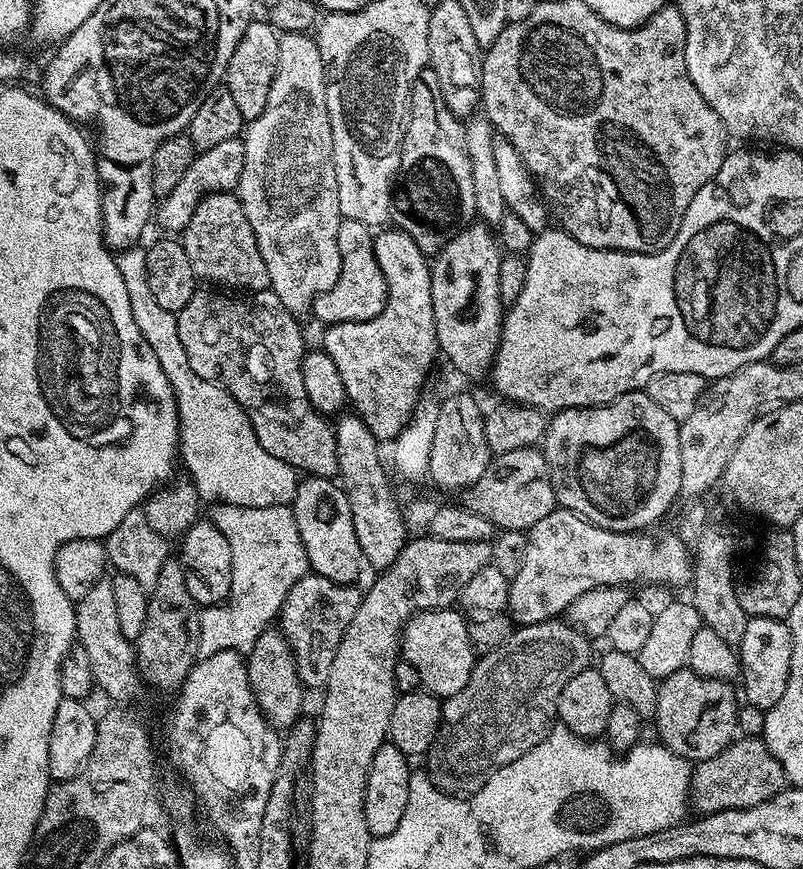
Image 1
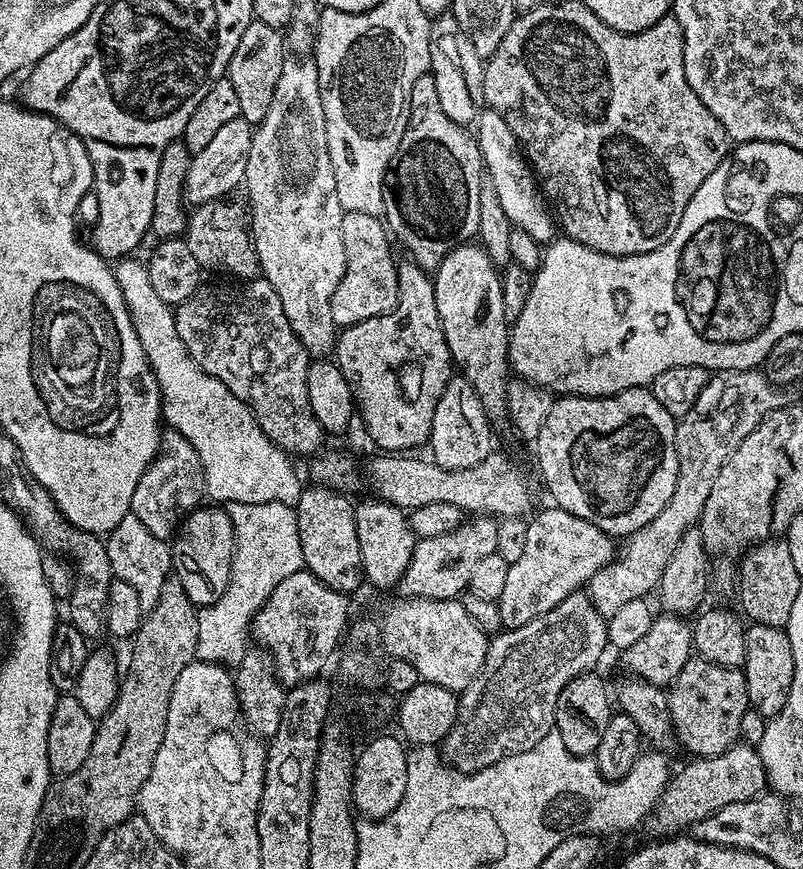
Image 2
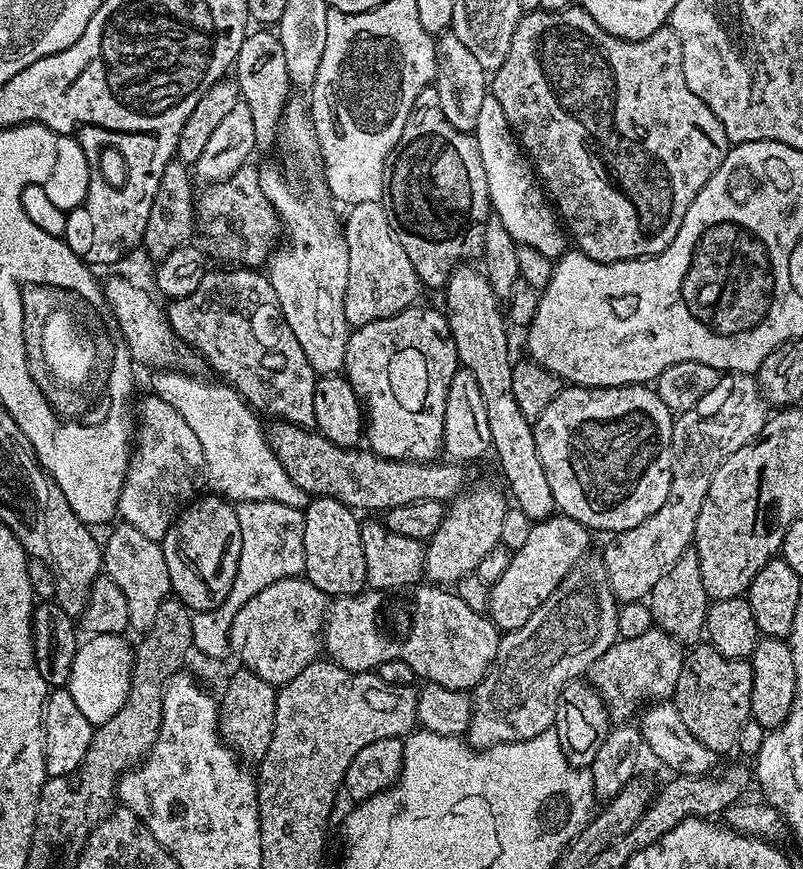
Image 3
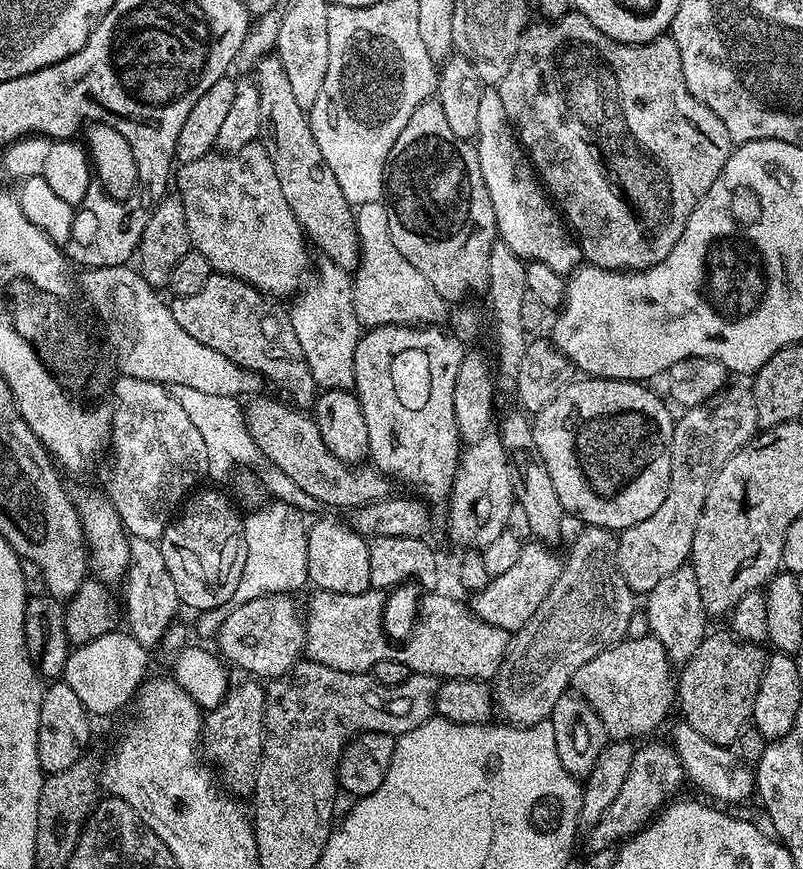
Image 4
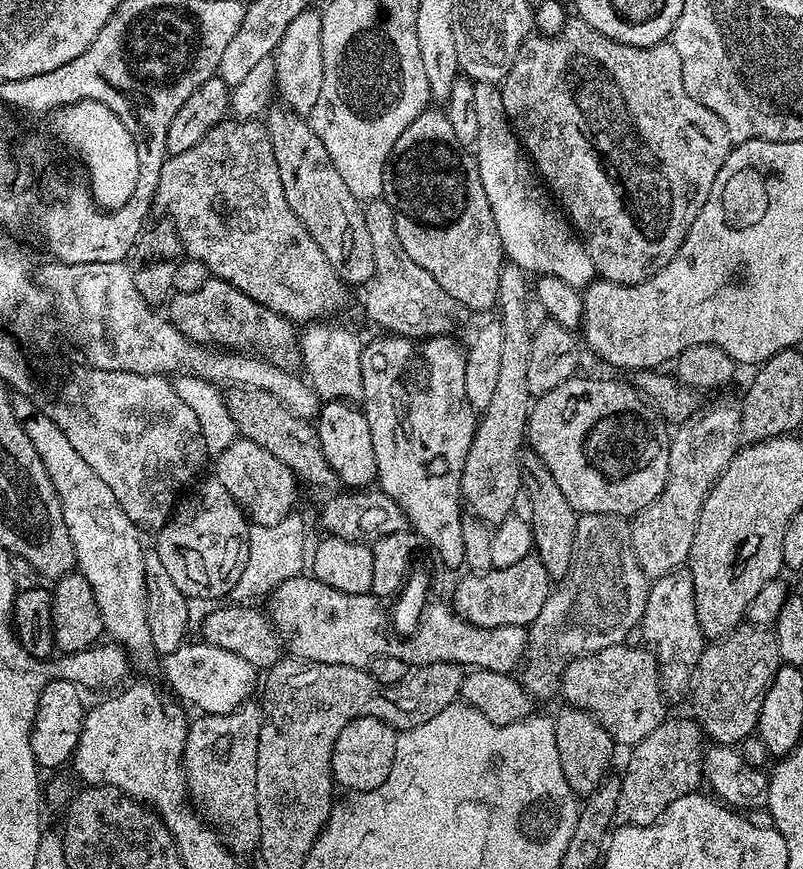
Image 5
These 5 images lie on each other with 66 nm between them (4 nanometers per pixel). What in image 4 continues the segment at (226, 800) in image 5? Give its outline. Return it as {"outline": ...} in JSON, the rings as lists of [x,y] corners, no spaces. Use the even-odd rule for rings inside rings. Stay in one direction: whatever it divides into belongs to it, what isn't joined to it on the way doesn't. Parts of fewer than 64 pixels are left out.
{"outline":[[[244,678],[241,684],[233,683],[224,700],[204,716],[203,755],[218,769],[223,787],[240,798],[251,797],[252,789],[256,787],[256,774],[264,749],[265,691],[265,685],[259,679]]]}

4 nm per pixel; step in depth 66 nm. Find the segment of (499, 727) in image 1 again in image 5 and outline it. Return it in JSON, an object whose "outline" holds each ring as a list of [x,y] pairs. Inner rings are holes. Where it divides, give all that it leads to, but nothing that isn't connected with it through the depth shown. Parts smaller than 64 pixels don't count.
{"outline":[[[585,512],[577,515],[570,570],[562,583],[548,593],[542,614],[538,614],[538,618],[528,628],[528,650],[518,668],[518,679],[524,691],[533,698],[552,696],[555,692],[557,695],[568,661],[575,660],[577,656],[590,656],[615,644],[623,644],[629,629],[639,625],[644,616],[649,587],[649,577],[644,575],[634,558],[631,523],[625,517],[614,514]]]}

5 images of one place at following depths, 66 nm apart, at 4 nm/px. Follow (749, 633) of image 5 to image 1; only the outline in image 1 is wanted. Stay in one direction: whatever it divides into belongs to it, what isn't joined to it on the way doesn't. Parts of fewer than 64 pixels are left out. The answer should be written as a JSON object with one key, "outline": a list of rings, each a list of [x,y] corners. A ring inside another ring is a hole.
{"outline":[[[685,666],[674,674],[663,677],[656,689],[656,732],[659,743],[675,756],[689,762],[699,762],[722,754],[737,739],[736,713],[738,692],[727,680],[706,678]]]}

